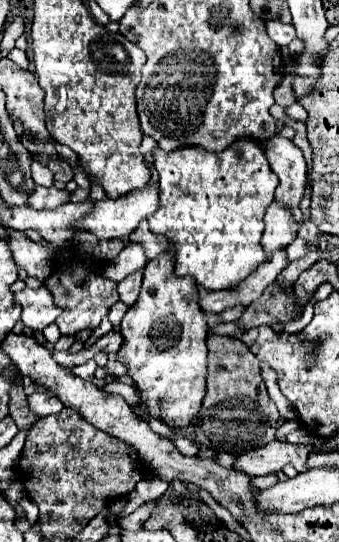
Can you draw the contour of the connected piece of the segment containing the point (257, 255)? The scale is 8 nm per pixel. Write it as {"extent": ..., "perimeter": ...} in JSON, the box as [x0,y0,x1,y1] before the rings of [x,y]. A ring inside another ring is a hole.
{"extent":[148,138,278,292],"perimeter":[[[240,138],[220,154],[202,152],[200,148],[182,148],[178,152],[164,152],[156,148],[154,168],[160,176],[160,208],[148,218],[148,224],[154,234],[164,234],[174,244],[174,276],[190,274],[196,286],[202,286],[208,292],[234,290],[262,262],[268,260],[260,246],[264,232],[262,220],[268,204],[274,200],[278,178],[272,174],[260,144],[250,138]]]}

